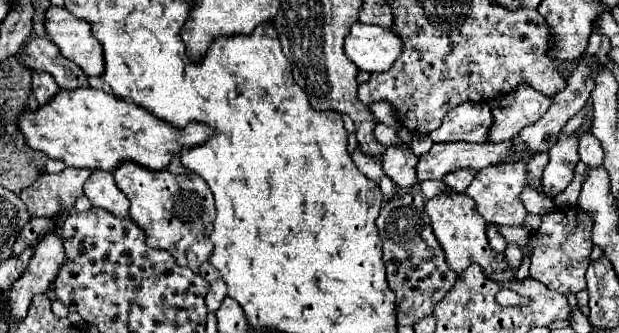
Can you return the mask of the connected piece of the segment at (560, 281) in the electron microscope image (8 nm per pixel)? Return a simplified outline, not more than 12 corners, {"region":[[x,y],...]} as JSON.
{"region":[[556,208],[532,234],[530,276],[580,292],[592,218]]}

